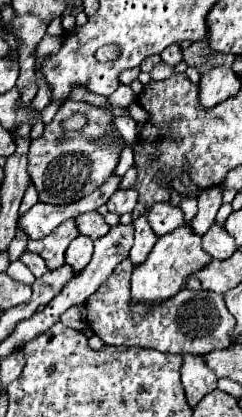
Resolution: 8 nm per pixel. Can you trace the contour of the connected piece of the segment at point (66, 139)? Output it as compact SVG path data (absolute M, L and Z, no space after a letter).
M69 98L59 108L59 112L65 112L65 110L85 112L89 118L89 124L81 132L65 132L57 128L57 114L55 114L55 118L45 126L43 136L31 140L31 148L27 156L29 176L37 188L39 200L49 202L49 204L69 204L97 190L115 172L121 150L123 150L123 146L119 146L117 142L107 142L107 144L97 142L99 138L107 134L115 134L115 138L119 138L119 132L113 124L115 116L111 114L109 108L99 108L89 102L77 102Z

